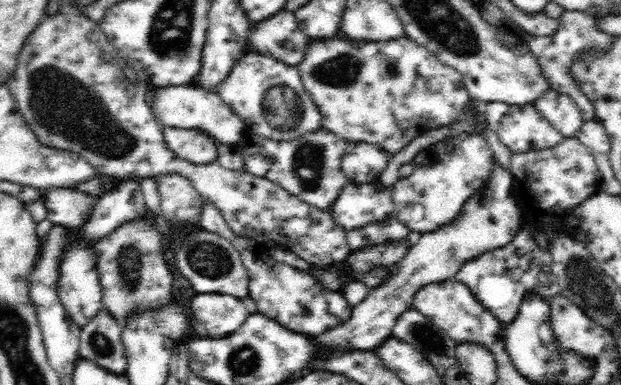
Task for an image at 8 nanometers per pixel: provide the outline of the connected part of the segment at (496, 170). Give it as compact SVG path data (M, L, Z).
M497 162L492 167L486 182L470 198L450 222L436 230L415 236L416 243L398 265L390 266L391 278L374 292L352 307L350 316L330 330L318 336L308 335L314 343L317 358L324 362L330 354L342 354L350 350L376 351L391 337L398 315L412 308L414 292L426 284L453 280L466 262L502 248L514 240L523 225L524 210L511 197L514 189L512 173Z

